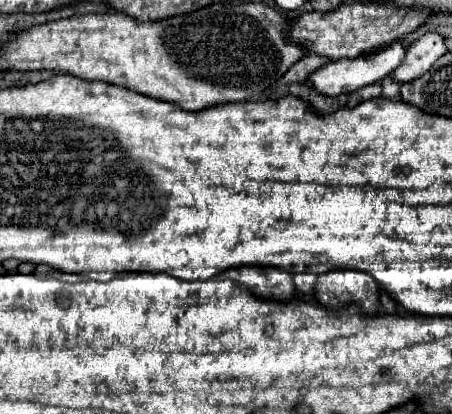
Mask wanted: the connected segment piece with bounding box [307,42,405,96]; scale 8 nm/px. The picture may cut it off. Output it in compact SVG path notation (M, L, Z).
M393 42L391 46L385 46L385 48L379 48L379 50L371 50L359 58L345 58L345 60L335 60L335 62L327 62L325 66L321 66L319 70L315 70L309 78L307 78L307 84L323 94L323 96L339 96L339 94L349 94L349 92L355 92L363 86L369 86L369 84L375 84L379 80L383 80L385 76L389 76L403 60L405 56L405 46L401 42Z

